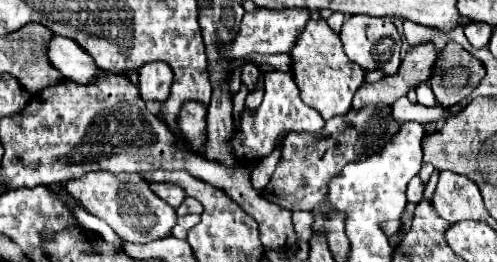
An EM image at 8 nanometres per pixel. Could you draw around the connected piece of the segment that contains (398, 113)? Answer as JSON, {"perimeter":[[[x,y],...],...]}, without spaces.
{"perimeter":[[[398,99],[392,105],[392,117],[398,123],[404,123],[404,121],[430,123],[430,121],[440,121],[440,119],[450,116],[450,109],[440,107],[440,105],[438,107],[424,107],[424,105],[418,105],[418,103],[410,103],[408,99]]]}

